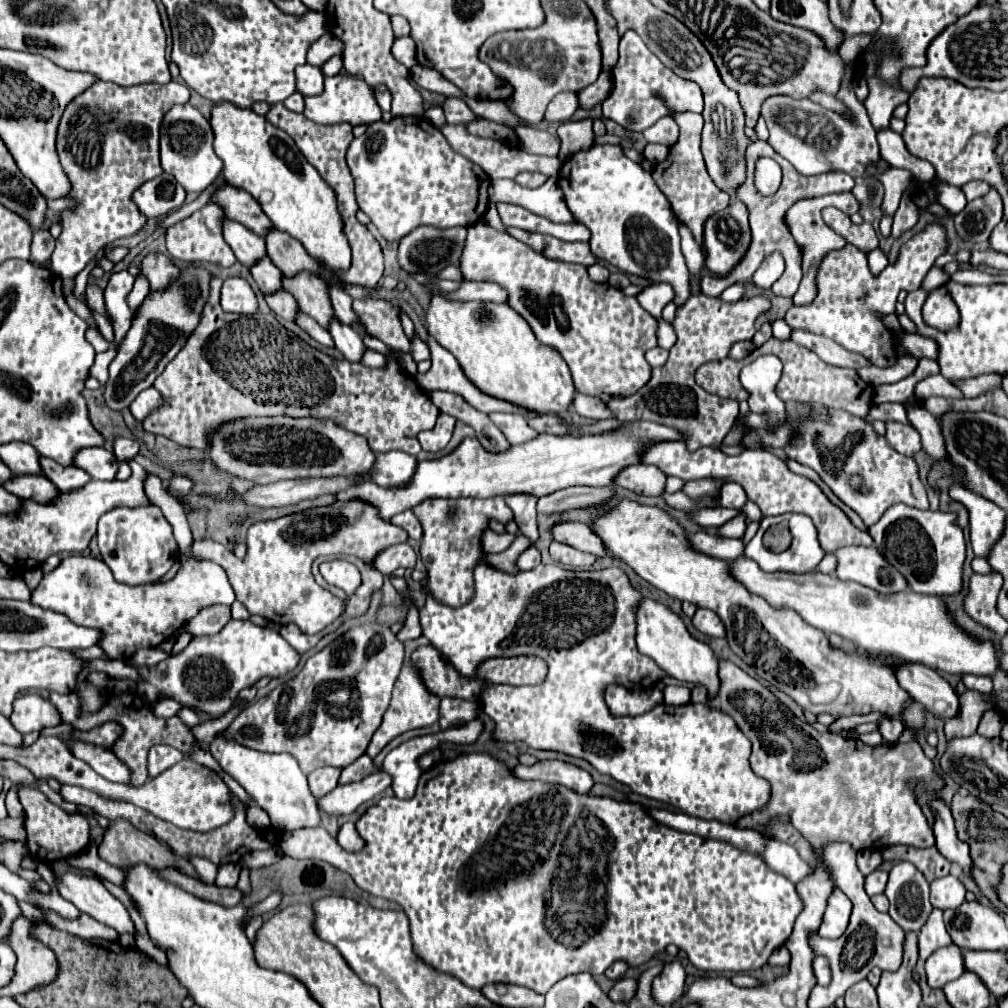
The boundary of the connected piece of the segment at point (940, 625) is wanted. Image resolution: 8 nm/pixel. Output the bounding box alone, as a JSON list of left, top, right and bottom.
[730,556,998,676]

